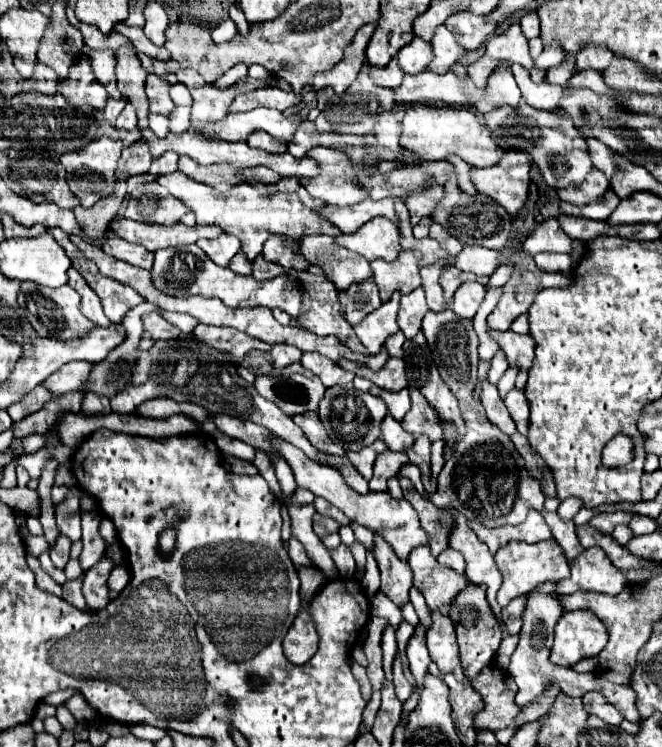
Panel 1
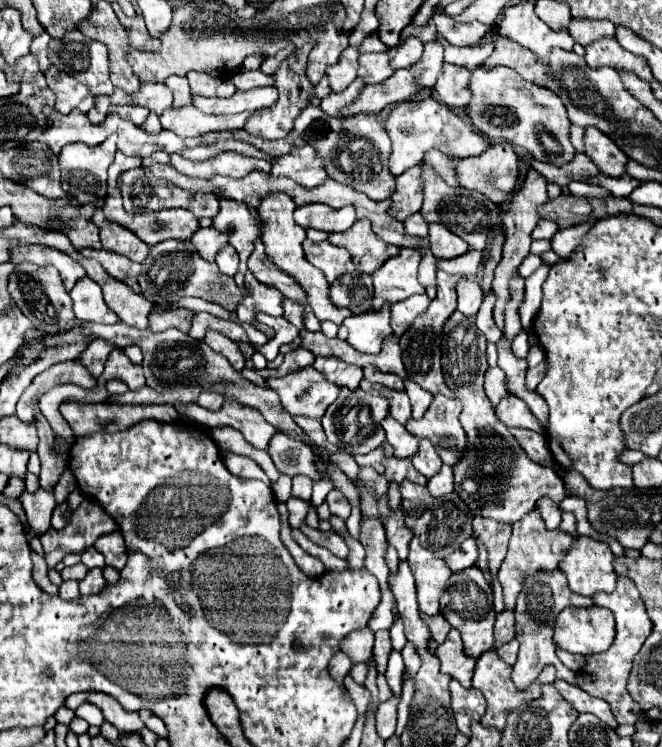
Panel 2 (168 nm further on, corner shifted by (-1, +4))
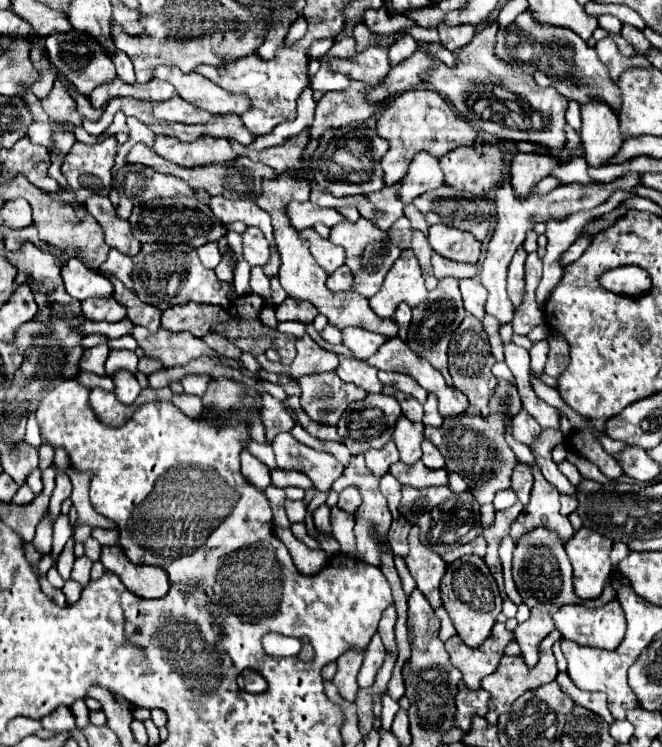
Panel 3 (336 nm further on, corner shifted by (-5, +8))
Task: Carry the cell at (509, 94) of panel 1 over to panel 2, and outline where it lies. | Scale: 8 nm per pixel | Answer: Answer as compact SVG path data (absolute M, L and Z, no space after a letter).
M443 63L441 75L437 79L437 95L441 103L453 107L455 103L461 103L463 107L469 103L469 71L465 67L457 67L451 63Z

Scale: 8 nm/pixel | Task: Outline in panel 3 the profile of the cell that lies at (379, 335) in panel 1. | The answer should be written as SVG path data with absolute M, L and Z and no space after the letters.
M357 327L343 329L341 333L343 333L343 345L353 351L355 359L371 357L387 341L387 337L381 337L377 333L369 333L367 329L357 329Z

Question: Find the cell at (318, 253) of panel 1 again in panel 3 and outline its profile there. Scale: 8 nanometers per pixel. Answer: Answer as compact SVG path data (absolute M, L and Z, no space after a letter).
M305 229L301 231L301 235L311 241L311 253L317 259L317 263L325 269L325 273L331 275L337 267L345 263L345 249L341 249L339 245L333 245L329 239L323 239L313 229Z

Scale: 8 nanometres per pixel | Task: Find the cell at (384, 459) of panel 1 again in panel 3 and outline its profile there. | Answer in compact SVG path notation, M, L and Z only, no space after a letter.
M421 461L413 463L413 465L405 465L405 463L393 463L389 473L401 483L401 485L409 485L409 487L429 487L429 485L447 485L447 471L445 469L427 469Z

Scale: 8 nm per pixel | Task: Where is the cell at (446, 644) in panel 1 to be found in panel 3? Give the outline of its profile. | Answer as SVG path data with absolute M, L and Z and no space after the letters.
M495 623L495 629L491 631L491 637L483 643L483 647L471 649L461 641L459 635L453 635L445 643L445 647L451 655L451 663L463 673L465 685L469 689L479 689L481 679L497 669L503 651L507 643L513 641L513 637L513 631L509 631L505 623Z

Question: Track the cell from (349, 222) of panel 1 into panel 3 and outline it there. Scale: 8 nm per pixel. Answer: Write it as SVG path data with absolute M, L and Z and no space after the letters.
M297 201L289 203L287 205L287 215L291 219L291 225L297 231L313 227L315 223L323 223L327 227L333 227L333 225L345 221L345 217L341 217L341 213L337 209L325 209L325 207L313 205L309 201L305 201L305 203L297 203Z

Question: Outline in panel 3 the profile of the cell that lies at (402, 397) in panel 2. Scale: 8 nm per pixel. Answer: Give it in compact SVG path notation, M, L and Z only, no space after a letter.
M408 397L401 401L401 409L403 409L403 415L409 419L409 421L421 421L423 419L423 407L417 399Z

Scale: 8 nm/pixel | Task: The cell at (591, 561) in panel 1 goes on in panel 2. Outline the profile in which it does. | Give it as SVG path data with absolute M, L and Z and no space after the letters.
M575 537L573 545L559 561L569 587L577 595L593 597L599 591L611 593L617 575L613 573L613 553L607 543L593 537Z

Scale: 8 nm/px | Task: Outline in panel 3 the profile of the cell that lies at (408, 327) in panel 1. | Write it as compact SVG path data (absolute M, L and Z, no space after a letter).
M401 303L401 305L397 307L395 321L397 321L397 325L399 325L399 337L401 337L401 339L407 339L407 327L409 327L409 323L411 323L411 307L405 305L405 303Z

